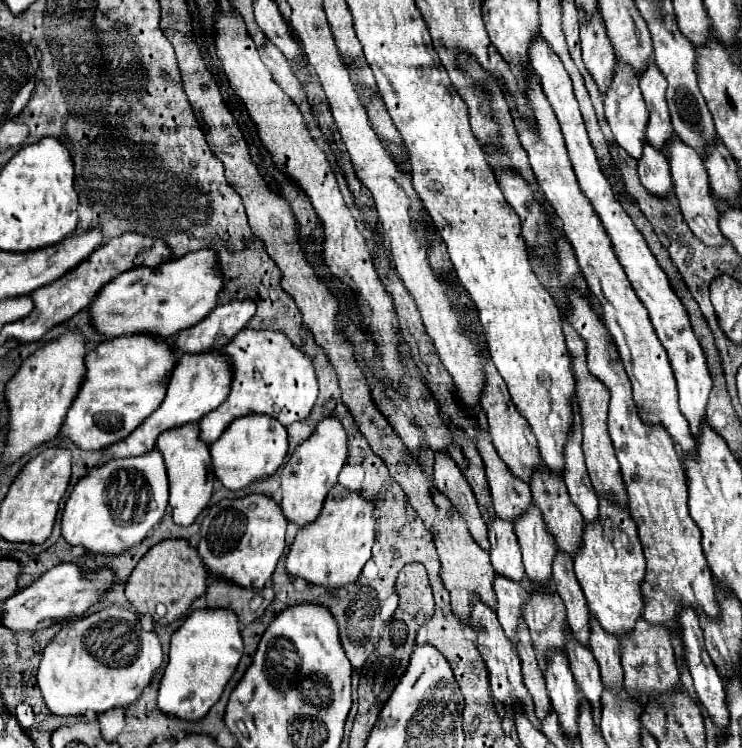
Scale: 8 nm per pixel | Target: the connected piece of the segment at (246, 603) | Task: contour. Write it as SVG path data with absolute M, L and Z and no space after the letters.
M211 578L211 584L207 586L207 608L229 608L237 614L241 624L251 624L259 616L263 616L265 608L273 602L273 590L245 590L233 584L227 584L219 578Z

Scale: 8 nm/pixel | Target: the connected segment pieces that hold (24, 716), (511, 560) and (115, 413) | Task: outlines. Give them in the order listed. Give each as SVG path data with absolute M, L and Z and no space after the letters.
M19 702L17 708L15 708L15 718L27 730L33 724L33 710L31 710L31 706L27 702Z
M495 518L489 524L489 542L491 542L491 564L495 572L521 582L525 578L525 568L521 562L517 536L513 532L513 522Z
M123 336L97 344L95 350L85 354L85 376L81 382L81 390L71 402L67 416L61 424L59 436L71 440L81 450L103 450L123 438L127 438L147 416L151 416L161 400L165 398L167 380L173 372L175 356L169 356L169 342L157 344L157 340L149 340L149 336Z

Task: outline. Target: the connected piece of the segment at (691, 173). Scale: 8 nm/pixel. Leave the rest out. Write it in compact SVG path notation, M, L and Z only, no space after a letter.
M671 136L669 142L665 144L665 150L667 150L667 156L669 156L669 164L671 164L671 176L673 176L673 192L679 200L679 208L681 208L681 214L685 218L685 222L689 224L689 228L695 232L695 236L709 244L709 246L719 246L725 240L725 236L721 234L719 230L719 224L717 224L717 216L719 216L719 210L711 198L711 188L709 188L709 180L707 180L707 172L703 168L703 160L701 156L697 156L697 152L687 146L679 136Z

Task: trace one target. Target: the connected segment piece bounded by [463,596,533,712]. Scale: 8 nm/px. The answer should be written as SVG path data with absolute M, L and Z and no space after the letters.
M473 596L471 598L471 612L469 616L463 620L471 630L473 634L477 636L475 642L477 642L477 648L489 668L489 680L491 680L491 694L495 700L501 700L505 708L509 708L513 712L513 700L521 700L521 704L529 704L529 712L533 712L533 700L529 700L529 690L525 688L523 684L523 678L521 678L521 660L519 660L519 654L515 650L515 644L505 636L499 620L497 620L497 614L493 612L491 606L487 606L485 602L479 600L479 596Z

